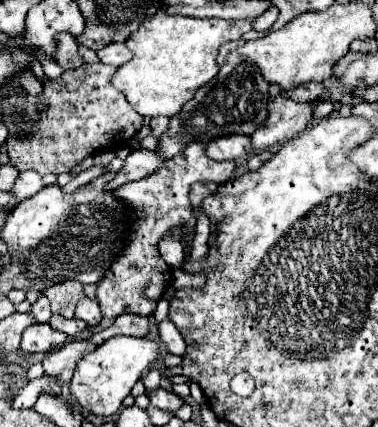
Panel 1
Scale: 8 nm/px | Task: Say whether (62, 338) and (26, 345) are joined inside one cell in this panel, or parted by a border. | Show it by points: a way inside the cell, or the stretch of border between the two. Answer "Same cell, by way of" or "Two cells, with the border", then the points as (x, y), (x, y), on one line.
Same cell, by way of (35, 337)

